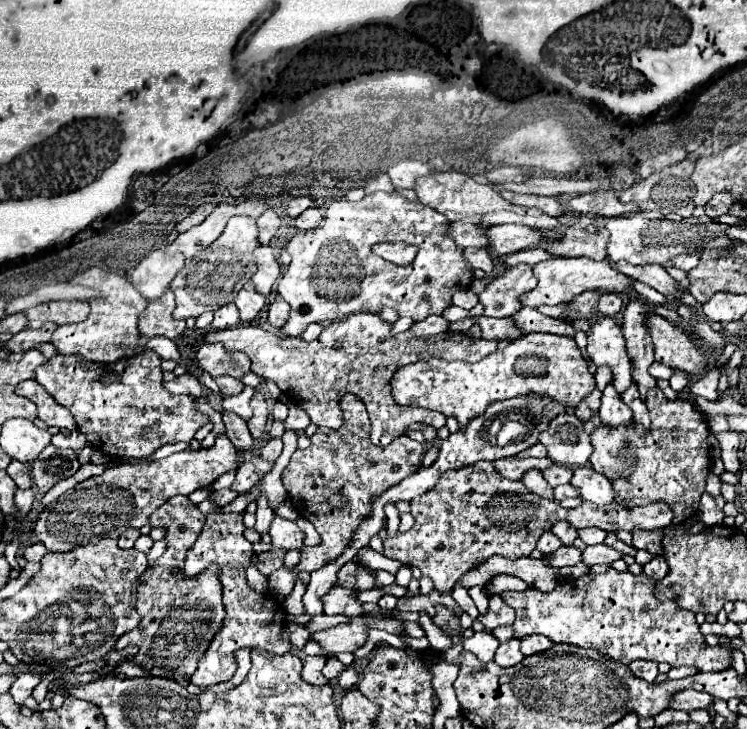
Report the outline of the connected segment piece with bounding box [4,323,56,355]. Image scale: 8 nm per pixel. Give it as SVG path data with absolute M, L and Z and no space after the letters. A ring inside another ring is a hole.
M44 323L44 327L40 327L40 329L24 329L24 331L16 333L16 335L12 335L12 337L4 343L4 347L6 347L10 353L24 355L28 349L36 347L38 343L50 341L50 335L52 335L54 329L56 329L54 323Z

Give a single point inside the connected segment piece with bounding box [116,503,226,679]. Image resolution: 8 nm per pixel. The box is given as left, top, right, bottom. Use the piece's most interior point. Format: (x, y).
(180, 615)

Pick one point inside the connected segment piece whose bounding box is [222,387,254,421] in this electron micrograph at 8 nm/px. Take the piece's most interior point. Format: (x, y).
(238, 404)

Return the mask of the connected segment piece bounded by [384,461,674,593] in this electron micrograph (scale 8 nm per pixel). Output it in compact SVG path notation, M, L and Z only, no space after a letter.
M478 461L470 467L462 467L456 471L448 471L442 475L442 479L428 489L426 493L414 497L412 501L412 515L414 515L414 527L410 531L396 531L394 537L384 539L384 555L390 559L398 559L404 565L414 565L422 571L422 575L428 575L434 581L434 587L440 593L450 593L456 581L472 569L472 565L492 557L494 553L516 559L522 555L530 555L530 551L536 547L536 541L544 531L550 531L550 527L556 521L568 521L572 527L582 529L582 527L624 527L624 531L632 531L634 527L638 529L664 529L672 523L674 513L666 503L652 503L644 507L598 507L592 503L582 503L574 509L564 509L560 503L542 499L538 495L532 495L526 491L522 481L510 481L502 477L492 461Z

